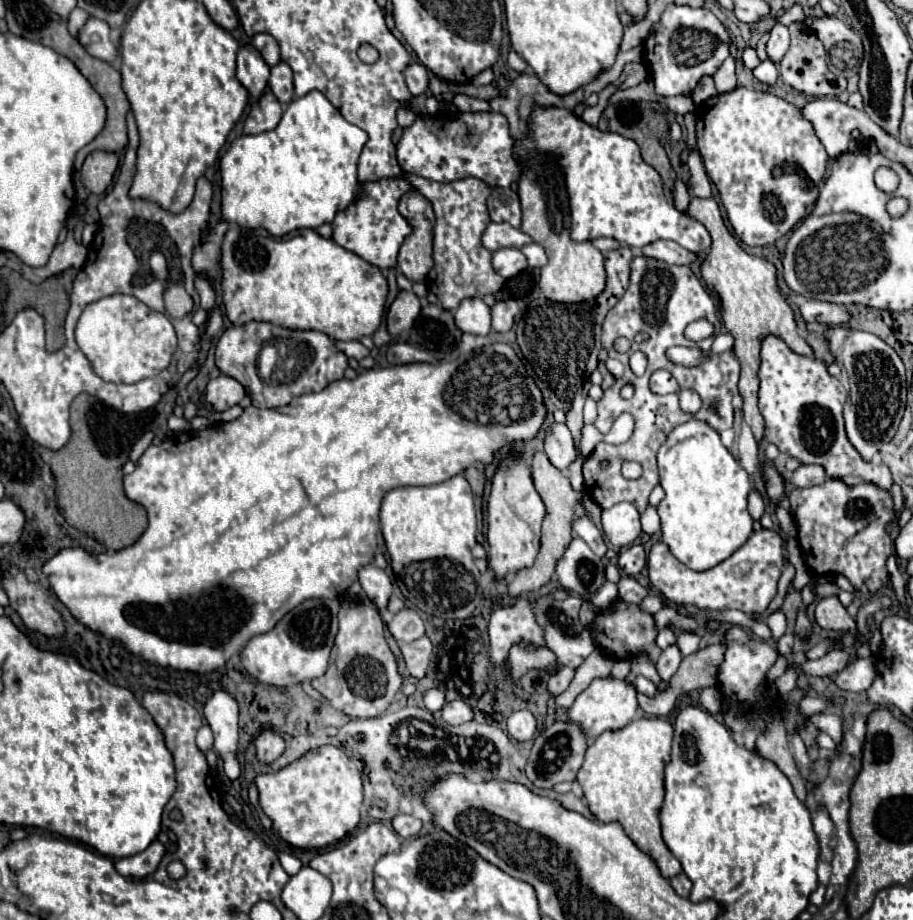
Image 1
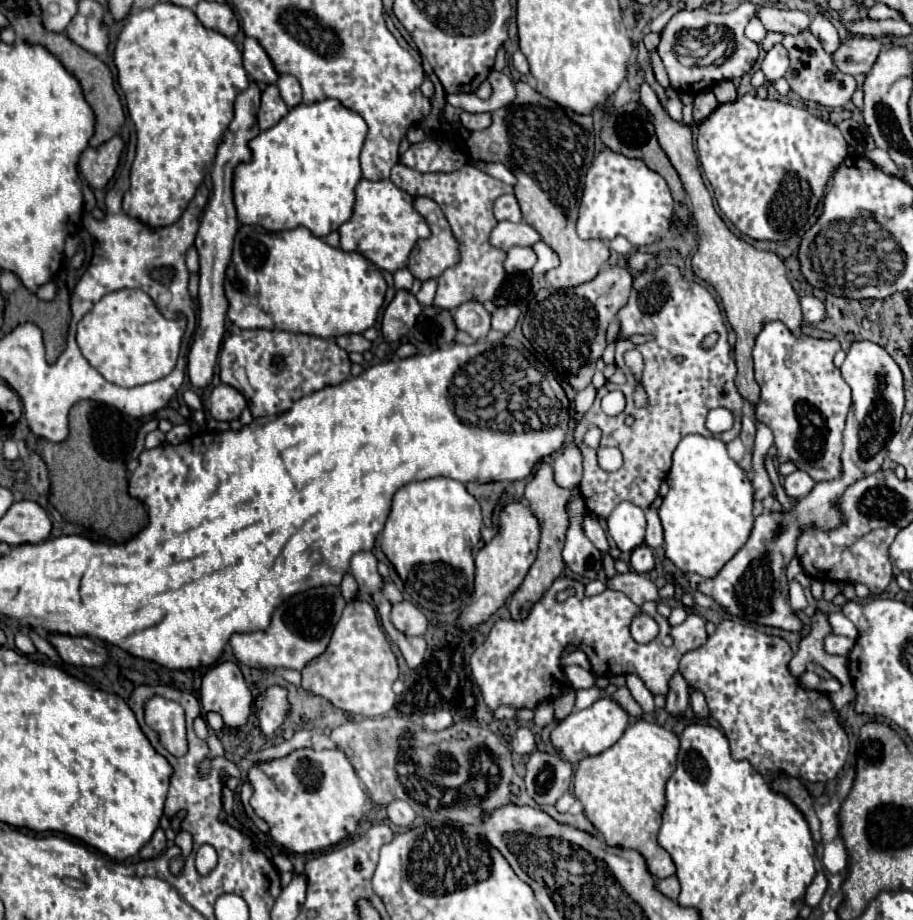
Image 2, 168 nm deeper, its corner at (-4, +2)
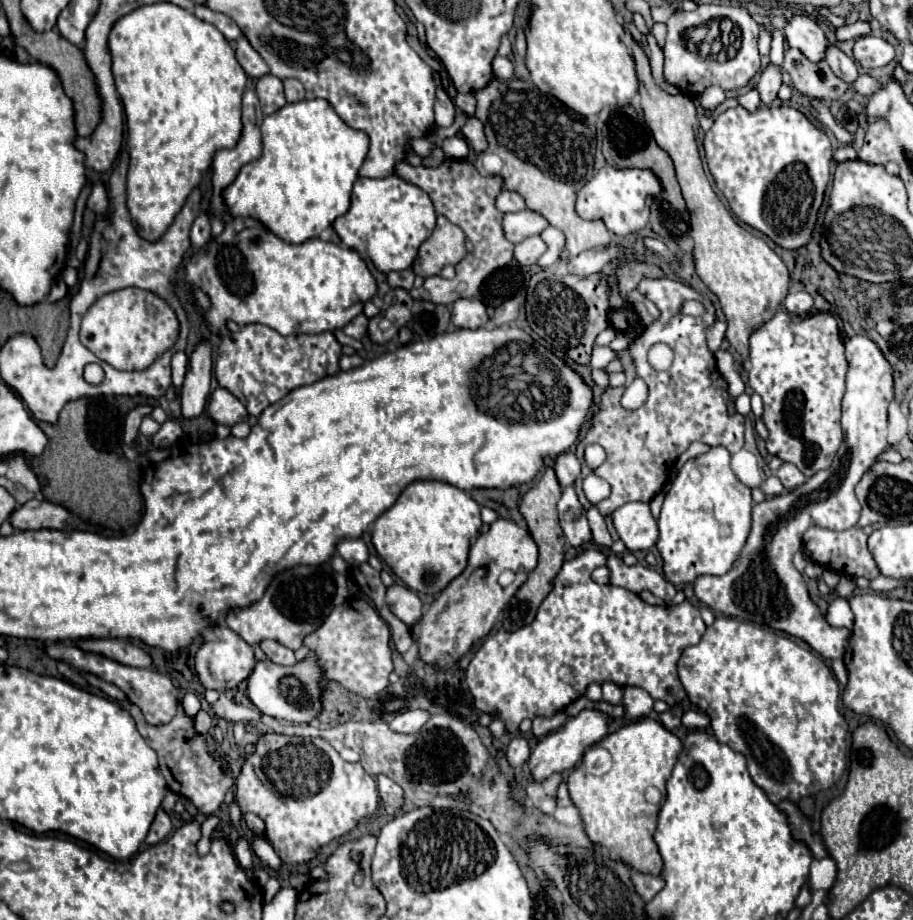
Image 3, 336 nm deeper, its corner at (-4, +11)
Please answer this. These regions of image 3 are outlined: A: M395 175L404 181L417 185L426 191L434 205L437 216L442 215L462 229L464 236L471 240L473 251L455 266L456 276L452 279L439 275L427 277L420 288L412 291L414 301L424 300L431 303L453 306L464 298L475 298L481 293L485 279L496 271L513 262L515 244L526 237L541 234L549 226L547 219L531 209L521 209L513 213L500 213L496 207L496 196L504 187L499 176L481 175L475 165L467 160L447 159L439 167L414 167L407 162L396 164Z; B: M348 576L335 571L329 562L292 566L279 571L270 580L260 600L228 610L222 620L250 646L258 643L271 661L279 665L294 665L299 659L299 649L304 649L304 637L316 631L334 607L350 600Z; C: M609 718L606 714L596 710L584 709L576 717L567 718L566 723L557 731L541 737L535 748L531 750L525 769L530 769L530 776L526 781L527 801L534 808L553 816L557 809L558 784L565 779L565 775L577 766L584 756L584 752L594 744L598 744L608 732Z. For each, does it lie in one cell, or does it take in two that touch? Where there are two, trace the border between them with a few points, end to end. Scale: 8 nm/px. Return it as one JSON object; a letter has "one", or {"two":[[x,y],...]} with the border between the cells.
{"A":{"two":[[503,214],[503,234],[514,244]]},"B":{"two":[[258,643],[263,638],[272,639],[296,653]]},"C":{"two":[[563,774],[556,772],[538,782],[529,779]]}}

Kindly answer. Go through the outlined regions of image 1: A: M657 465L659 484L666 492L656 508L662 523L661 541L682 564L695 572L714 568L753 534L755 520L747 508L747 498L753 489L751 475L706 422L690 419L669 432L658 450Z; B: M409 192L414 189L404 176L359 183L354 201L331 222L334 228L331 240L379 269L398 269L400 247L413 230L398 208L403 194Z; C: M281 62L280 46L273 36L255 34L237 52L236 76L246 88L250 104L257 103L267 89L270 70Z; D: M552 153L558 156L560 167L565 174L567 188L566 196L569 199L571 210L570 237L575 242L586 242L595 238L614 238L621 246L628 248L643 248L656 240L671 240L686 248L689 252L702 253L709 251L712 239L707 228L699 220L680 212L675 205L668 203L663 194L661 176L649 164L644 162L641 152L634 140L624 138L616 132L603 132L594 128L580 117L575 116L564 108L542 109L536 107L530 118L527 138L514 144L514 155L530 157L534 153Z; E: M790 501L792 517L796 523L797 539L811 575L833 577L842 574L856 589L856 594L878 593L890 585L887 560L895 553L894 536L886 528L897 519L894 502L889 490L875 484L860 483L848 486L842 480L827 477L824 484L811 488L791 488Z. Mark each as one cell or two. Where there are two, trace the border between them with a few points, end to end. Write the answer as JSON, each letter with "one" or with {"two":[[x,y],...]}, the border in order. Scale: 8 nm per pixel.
{"A":"one","B":"one","C":{"two":[[247,43],[259,54],[270,69]]},"D":"one","E":"one"}

